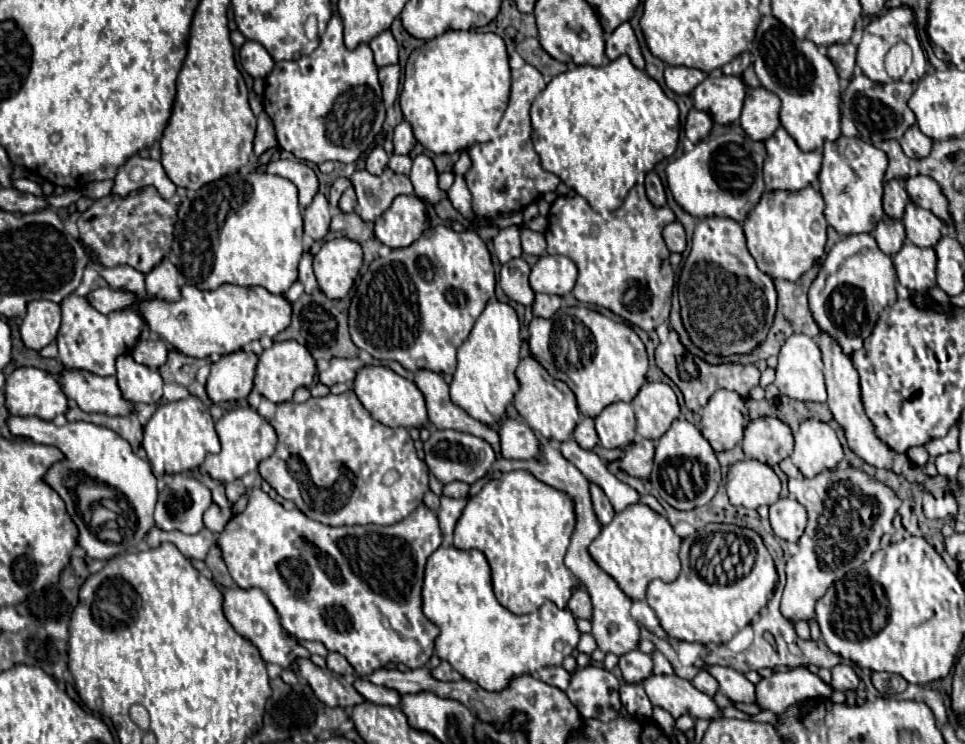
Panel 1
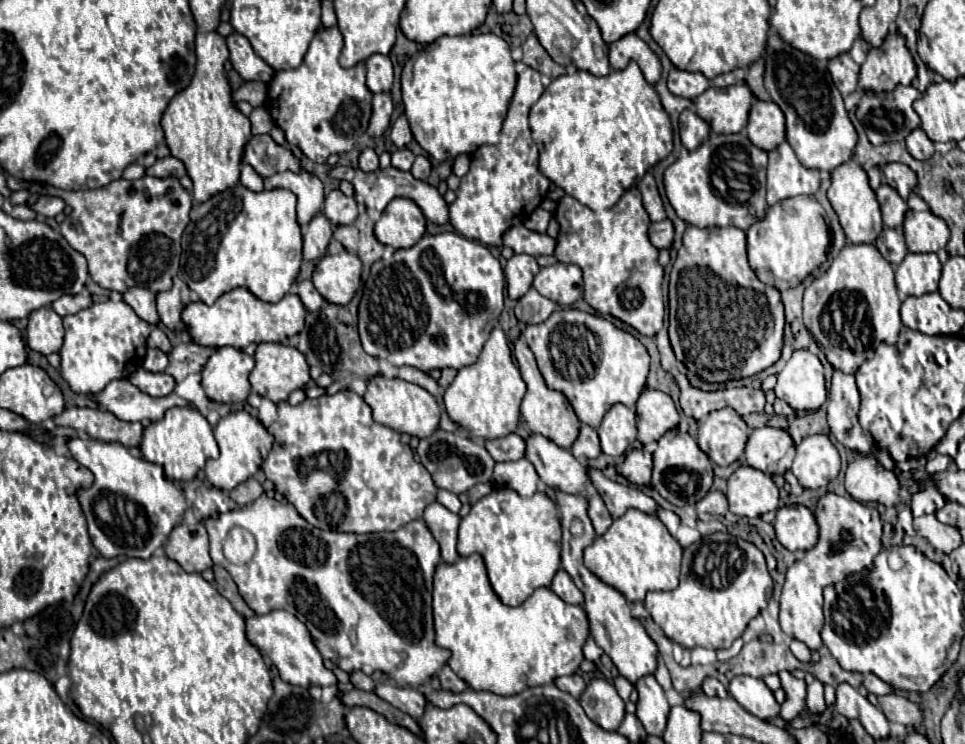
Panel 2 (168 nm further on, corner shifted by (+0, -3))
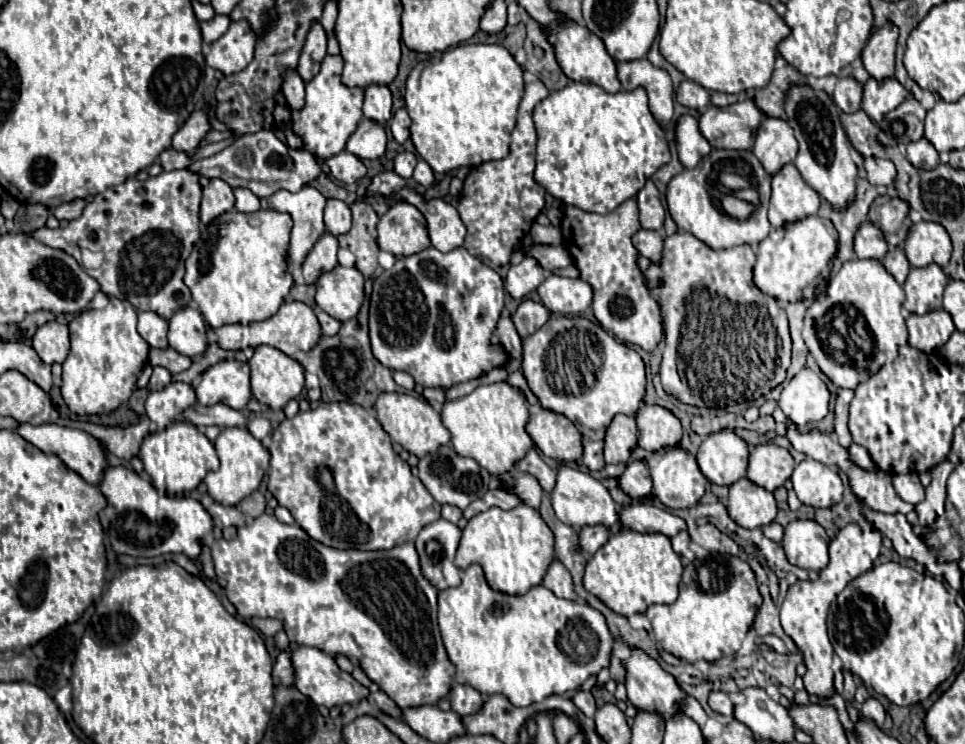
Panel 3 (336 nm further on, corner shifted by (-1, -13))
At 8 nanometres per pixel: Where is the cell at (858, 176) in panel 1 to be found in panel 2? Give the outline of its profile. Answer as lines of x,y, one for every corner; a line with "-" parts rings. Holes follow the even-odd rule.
853,159
849,163
837,167
837,171
831,173
831,187
829,187
827,195
829,195
833,209
837,211
839,219
841,219
841,227
851,243
873,243
877,239
877,235
883,231
883,221
881,221
881,211
879,211
875,193
867,183
865,169
861,169

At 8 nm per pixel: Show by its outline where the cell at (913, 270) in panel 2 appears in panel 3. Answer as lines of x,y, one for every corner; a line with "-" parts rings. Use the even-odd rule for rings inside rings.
930,263
928,267
912,267
908,273
908,279
904,283
906,301
904,309
910,313
928,313
932,309
942,307
942,291
948,285
948,277
944,271

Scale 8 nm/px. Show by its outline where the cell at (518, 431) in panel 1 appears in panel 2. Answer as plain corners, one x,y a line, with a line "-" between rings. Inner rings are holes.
531,435
527,439
527,459
535,465
541,481
563,493
587,497
589,473
567,449
557,447
543,435

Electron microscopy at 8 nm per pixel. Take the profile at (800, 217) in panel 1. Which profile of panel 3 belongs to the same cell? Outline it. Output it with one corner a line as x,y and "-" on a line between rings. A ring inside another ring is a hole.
818,215
804,217
802,221
774,229
764,241
760,241
754,265
754,283
762,293
774,297
780,303
806,299
810,291
816,289
818,281
830,275
834,255
836,239
826,229
824,221

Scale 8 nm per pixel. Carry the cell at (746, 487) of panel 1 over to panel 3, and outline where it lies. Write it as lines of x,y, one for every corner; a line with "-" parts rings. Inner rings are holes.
742,477
734,485
730,485
728,513
740,527
754,529
772,523
776,519
778,509
776,499
770,491

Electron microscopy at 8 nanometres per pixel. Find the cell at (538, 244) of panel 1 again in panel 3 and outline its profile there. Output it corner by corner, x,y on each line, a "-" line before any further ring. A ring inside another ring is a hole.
532,245
526,249
526,257
534,257
548,271
568,267
572,263
568,251
562,245

